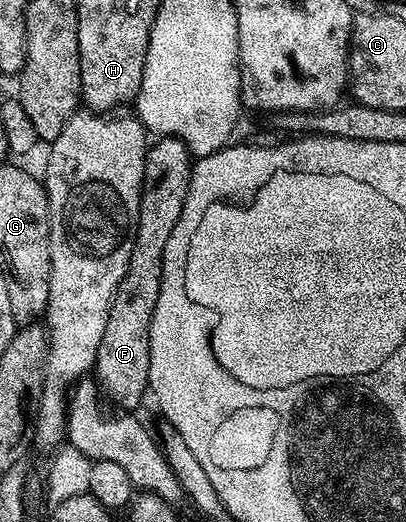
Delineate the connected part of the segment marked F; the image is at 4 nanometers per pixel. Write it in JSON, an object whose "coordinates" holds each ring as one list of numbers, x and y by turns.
{"coordinates":[[159,138,154,142,149,144,146,153,140,217,136,225,132,257,108,309,108,325,104,325,104,337,100,337,96,361,92,368,101,394,105,398,107,395,118,406,115,408,126,413,137,412,142,398,148,395,150,322,156,309,156,297,160,297,164,245,168,245,168,237,172,237,172,229,176,229,176,221,180,221,180,213,188,197,192,166,192,156,184,141]]}

